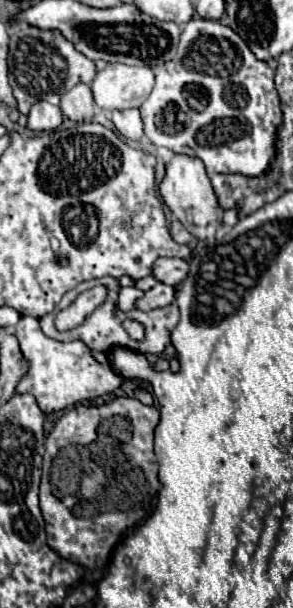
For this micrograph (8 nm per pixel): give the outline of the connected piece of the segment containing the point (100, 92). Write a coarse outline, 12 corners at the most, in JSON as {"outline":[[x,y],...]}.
{"outline":[[108,64],[92,82],[102,110],[140,108],[150,66]]}

